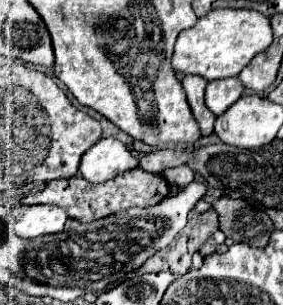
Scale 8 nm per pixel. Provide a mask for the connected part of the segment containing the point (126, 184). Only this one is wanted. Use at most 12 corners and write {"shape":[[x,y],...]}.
{"shape":[[134,169],[106,183],[46,183],[22,205],[58,205],[80,223],[168,197],[160,175]]}

